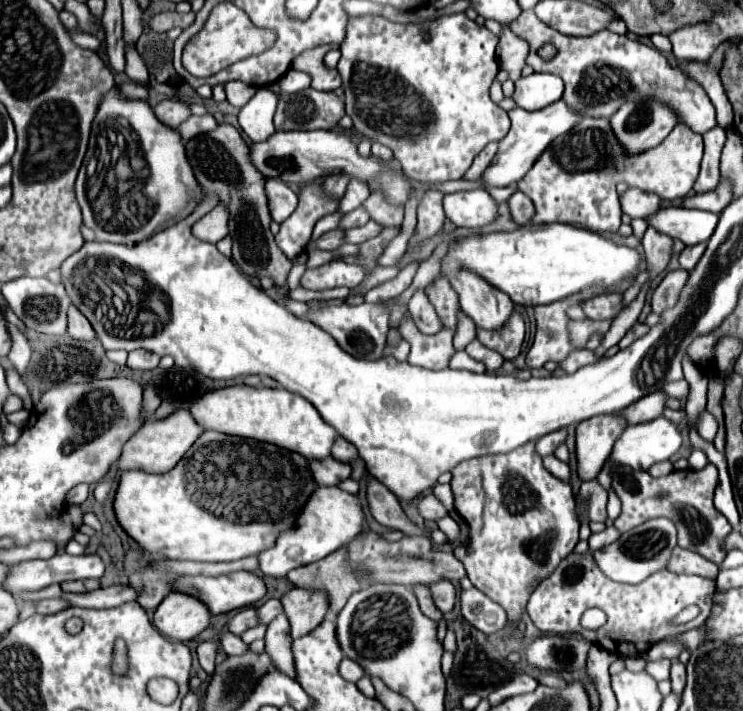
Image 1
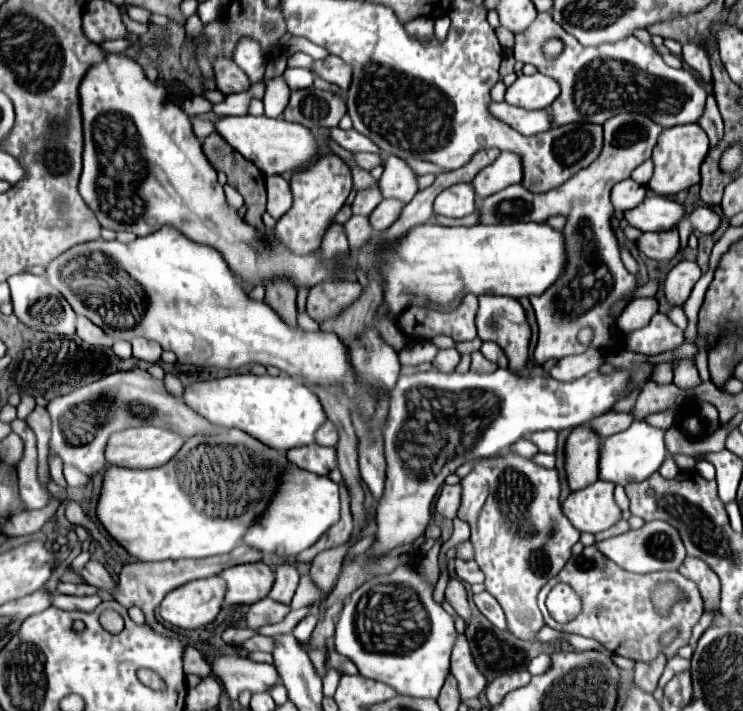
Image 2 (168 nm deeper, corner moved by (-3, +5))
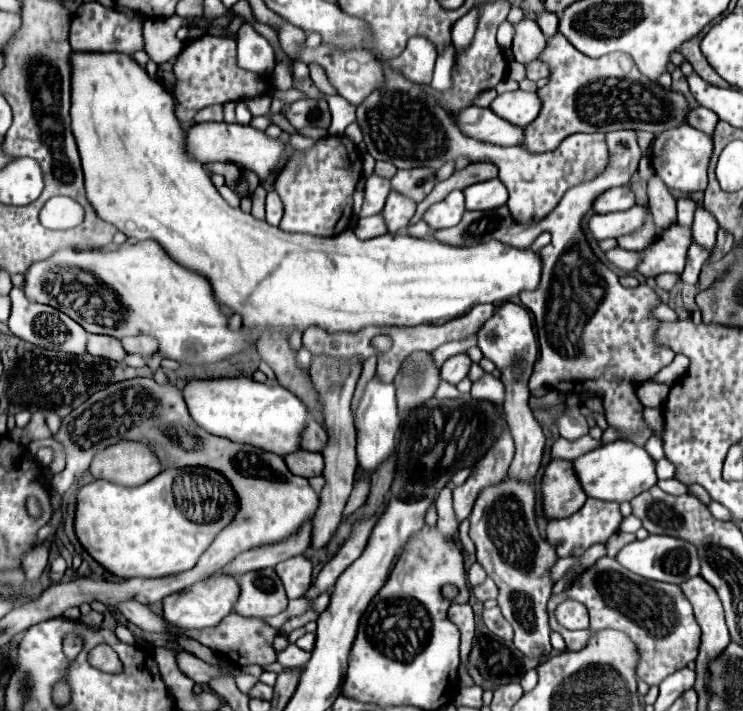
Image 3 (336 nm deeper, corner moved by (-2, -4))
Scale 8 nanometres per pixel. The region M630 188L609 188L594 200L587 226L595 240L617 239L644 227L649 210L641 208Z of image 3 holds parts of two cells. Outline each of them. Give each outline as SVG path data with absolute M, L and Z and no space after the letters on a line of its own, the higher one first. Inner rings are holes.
M621 186L609 188L594 200L591 213L608 214L629 210L632 206L636 206L638 200L635 200L633 192L629 190L631 186Z
M637 203L629 210L611 212L608 214L591 213L587 226L595 240L617 239L623 235L629 235L644 227L647 222L649 210L647 206Z

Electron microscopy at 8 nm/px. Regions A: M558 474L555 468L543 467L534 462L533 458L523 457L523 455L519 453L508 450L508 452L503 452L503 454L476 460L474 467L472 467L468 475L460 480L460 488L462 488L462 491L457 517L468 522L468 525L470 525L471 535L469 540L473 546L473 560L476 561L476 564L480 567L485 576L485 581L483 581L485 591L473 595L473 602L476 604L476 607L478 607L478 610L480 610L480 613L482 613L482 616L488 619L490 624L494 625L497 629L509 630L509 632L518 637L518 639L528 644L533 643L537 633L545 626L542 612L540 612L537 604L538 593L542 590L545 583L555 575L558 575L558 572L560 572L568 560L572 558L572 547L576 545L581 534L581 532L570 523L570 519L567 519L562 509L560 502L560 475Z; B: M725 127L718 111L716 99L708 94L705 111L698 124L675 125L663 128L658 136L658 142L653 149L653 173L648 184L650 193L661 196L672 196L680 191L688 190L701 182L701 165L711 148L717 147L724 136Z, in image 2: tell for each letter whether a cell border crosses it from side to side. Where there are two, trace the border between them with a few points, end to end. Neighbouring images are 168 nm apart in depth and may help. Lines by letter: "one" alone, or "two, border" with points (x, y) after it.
A: two, border (485, 591), (487, 590), (494, 597), (503, 610), (507, 629)
B: two, border (699, 123), (699, 126), (707, 136), (710, 148)

